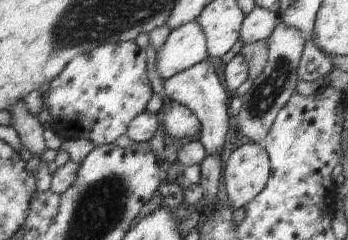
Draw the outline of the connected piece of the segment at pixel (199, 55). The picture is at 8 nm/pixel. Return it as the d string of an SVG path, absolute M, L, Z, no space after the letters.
M197 20L173 29L165 45L157 51L156 71L167 81L174 75L201 63L207 56L206 37Z

